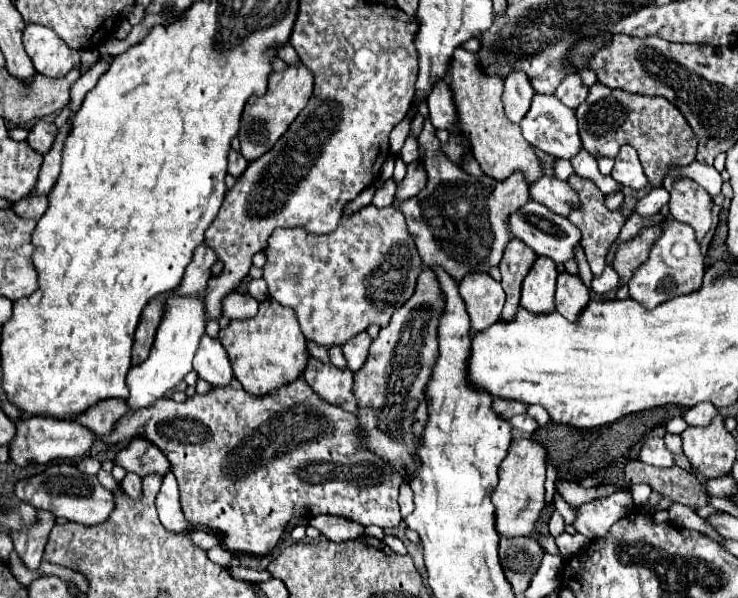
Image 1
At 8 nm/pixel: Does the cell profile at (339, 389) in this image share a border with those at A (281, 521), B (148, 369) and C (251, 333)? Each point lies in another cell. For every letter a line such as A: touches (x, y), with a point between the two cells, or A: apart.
A: touches (325, 399)
B: apart
C: touches (305, 366)

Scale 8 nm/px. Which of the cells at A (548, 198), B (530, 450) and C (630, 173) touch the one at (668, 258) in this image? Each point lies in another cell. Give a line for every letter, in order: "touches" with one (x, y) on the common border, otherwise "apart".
A: apart
B: apart
C: apart

